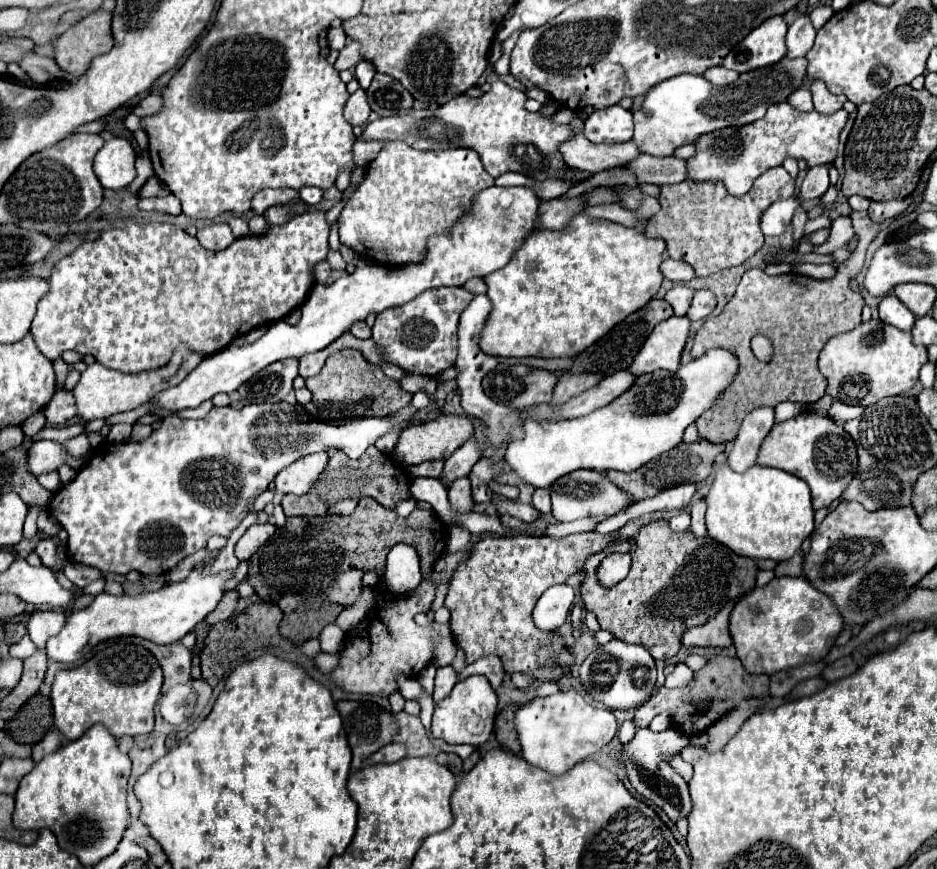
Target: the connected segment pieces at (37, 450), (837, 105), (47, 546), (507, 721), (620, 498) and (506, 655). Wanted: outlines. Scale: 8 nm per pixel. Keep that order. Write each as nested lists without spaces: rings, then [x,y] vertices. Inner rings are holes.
[[[35,441],[31,445],[31,449],[27,451],[27,465],[29,465],[29,473],[33,477],[55,471],[63,464],[68,464],[78,471],[84,467],[85,463],[86,457],[82,459],[69,457],[63,451],[61,443],[55,443],[55,441]]]
[[[813,81],[809,89],[813,93],[815,109],[819,113],[825,113],[825,115],[839,111],[843,107],[843,103],[847,101],[845,95],[833,95],[833,93],[829,93],[829,89],[825,87],[825,83],[821,83],[821,81]]]
[[[41,539],[41,541],[37,543],[37,547],[35,547],[35,553],[39,555],[41,563],[43,563],[45,567],[49,567],[49,569],[63,571],[63,569],[65,569],[65,565],[69,563],[67,559],[65,559],[63,563],[59,563],[59,561],[57,561],[57,545],[55,545],[55,541],[53,541],[53,539]]]
[[[507,705],[495,719],[495,737],[497,741],[507,747],[513,753],[521,753],[521,743],[517,739],[517,731],[515,731],[515,709],[519,709],[519,705]]]
[[[577,469],[561,479],[557,479],[551,485],[551,513],[557,521],[575,521],[581,517],[611,517],[621,513],[633,503],[633,497],[621,491],[615,483],[607,479],[605,473],[595,471],[595,469]],[[585,493],[585,497],[581,495]]]
[[[589,531],[561,539],[527,535],[483,537],[471,545],[469,557],[457,565],[451,577],[445,599],[445,607],[451,611],[451,635],[465,651],[467,663],[475,663],[485,655],[497,655],[507,673],[529,673],[537,681],[559,681],[563,669],[571,667],[573,655],[557,633],[537,631],[531,611],[549,587],[565,583],[569,575],[579,573],[589,555],[599,553],[613,541],[613,535]]]

